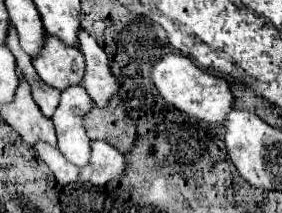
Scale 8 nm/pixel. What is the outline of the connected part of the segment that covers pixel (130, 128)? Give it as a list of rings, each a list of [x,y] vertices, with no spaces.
[[[114,97],[108,107],[94,107],[84,119],[86,133],[92,141],[102,139],[114,145],[120,153],[130,153],[136,141],[136,121],[128,117],[122,101]]]

